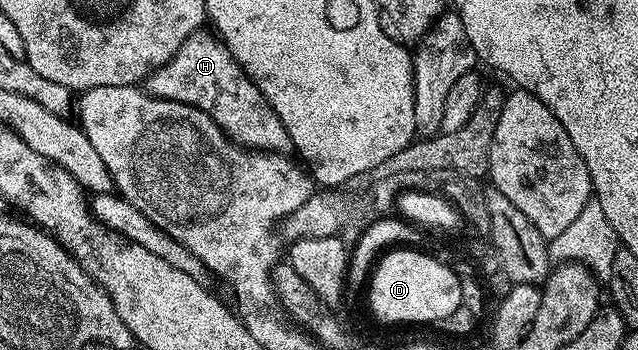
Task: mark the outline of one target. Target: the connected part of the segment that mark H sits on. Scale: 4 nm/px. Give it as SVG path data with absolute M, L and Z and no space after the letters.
M196 31L181 43L177 55L167 65L154 69L145 88L155 97L187 102L205 111L228 133L231 140L249 149L282 153L291 149L291 140L259 88L222 44L214 32Z

